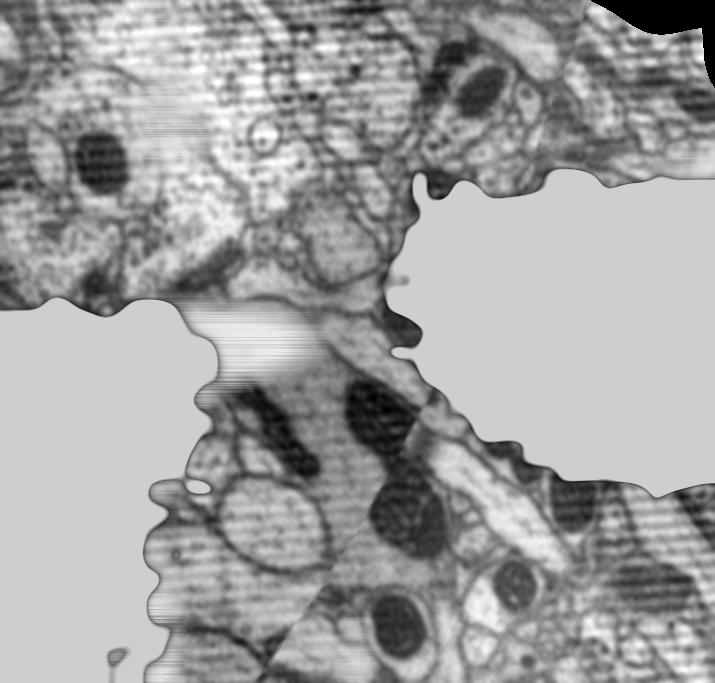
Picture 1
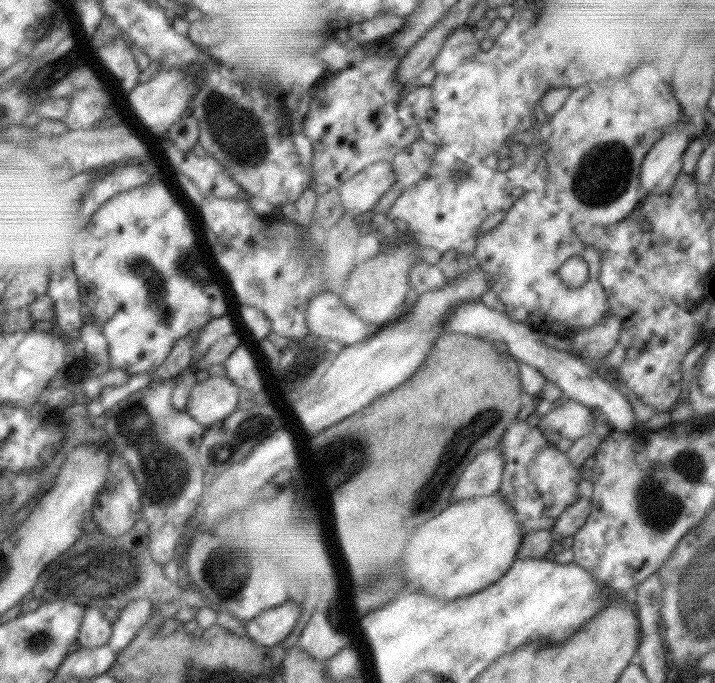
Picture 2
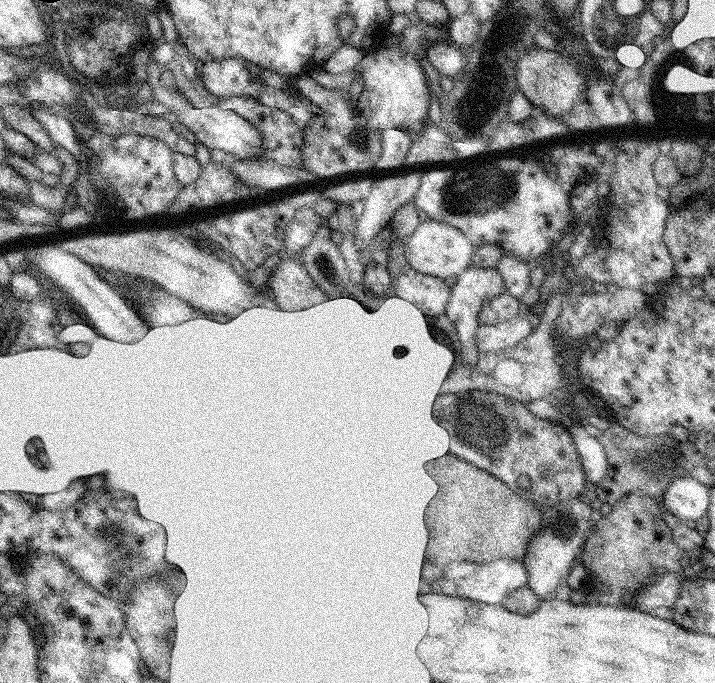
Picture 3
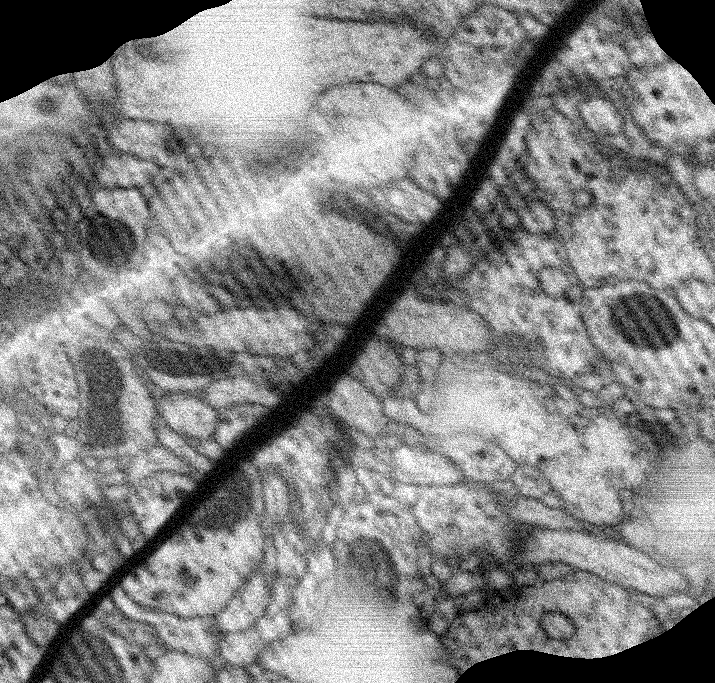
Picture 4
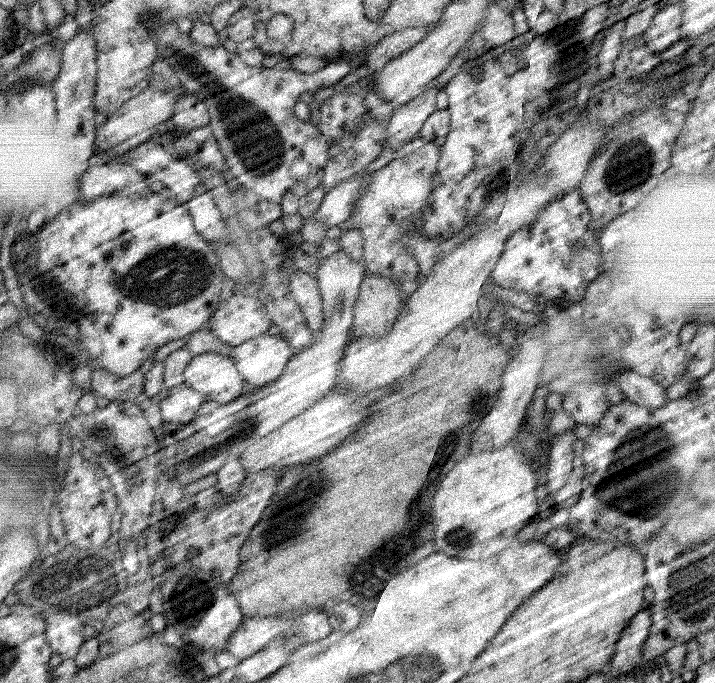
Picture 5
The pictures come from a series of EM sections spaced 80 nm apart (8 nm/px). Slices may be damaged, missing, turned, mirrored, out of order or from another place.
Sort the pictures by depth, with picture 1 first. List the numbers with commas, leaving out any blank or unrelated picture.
1, 2, 4, 5, 3

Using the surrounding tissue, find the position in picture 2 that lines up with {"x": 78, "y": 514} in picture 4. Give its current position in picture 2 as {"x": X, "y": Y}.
{"x": 62, "y": 369}

